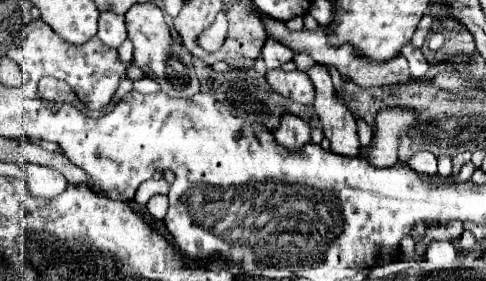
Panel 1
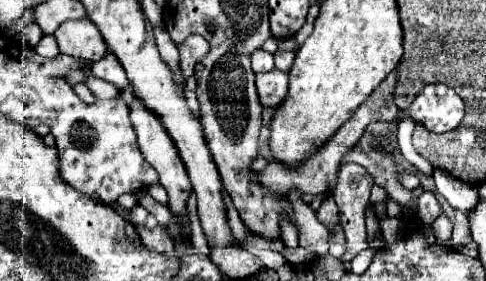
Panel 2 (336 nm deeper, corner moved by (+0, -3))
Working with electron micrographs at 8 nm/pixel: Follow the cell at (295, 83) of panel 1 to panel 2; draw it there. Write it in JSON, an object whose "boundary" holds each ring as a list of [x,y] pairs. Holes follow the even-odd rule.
{"boundary":[[[268,71],[256,75],[256,89],[262,105],[276,107],[280,105],[288,95],[288,73],[284,71]]]}

